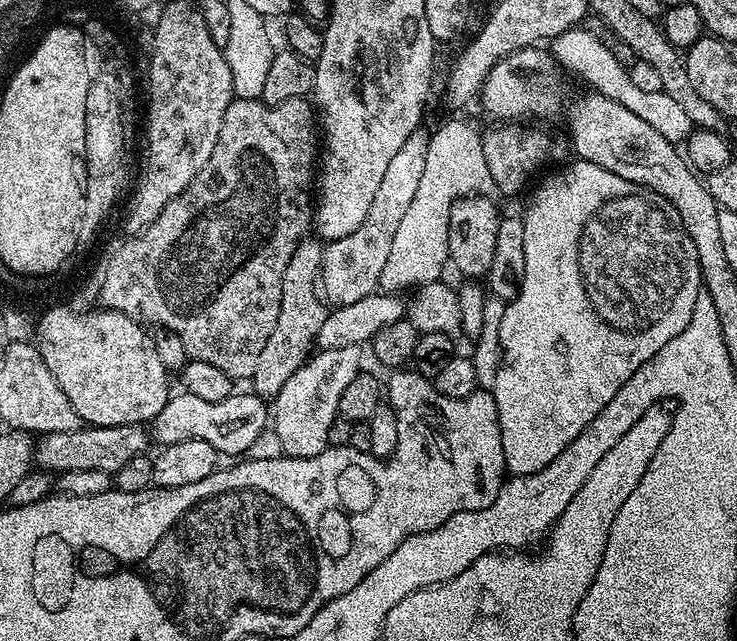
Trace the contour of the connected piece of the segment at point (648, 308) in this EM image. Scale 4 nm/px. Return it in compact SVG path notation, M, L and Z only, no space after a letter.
M577 159L575 163L558 169L553 176L546 177L537 186L528 209L522 212L526 226L526 274L524 281L520 283L519 294L510 301L502 316L498 335L503 355L494 372L496 385L491 385L490 388L492 395L496 397L498 422L502 430L504 467L512 476L534 474L550 466L550 462L554 462L554 458L558 458L558 454L562 454L562 450L566 450L566 446L570 446L570 442L574 442L574 438L578 438L578 434L582 434L582 430L586 430L586 426L594 422L602 406L606 406L606 402L610 402L610 398L614 398L614 394L622 390L626 378L630 378L630 374L634 374L638 366L654 359L658 350L662 350L662 346L670 342L670 338L678 338L678 334L686 330L690 314L694 314L694 302L702 295L702 277L700 263L696 261L696 247L691 238L685 236L667 198L649 188L643 188L641 184L618 178L618 174L592 164L589 160Z

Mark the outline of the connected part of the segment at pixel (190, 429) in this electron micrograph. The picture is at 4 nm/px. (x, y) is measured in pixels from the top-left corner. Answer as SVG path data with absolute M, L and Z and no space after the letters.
M181 391L179 395L169 395L160 413L151 421L151 435L155 439L157 436L161 445L201 440L210 442L216 453L225 452L230 456L239 457L245 454L254 440L269 427L269 405L255 394L247 394L248 396L233 394L222 402L206 402L203 398L194 398L194 394L186 391Z

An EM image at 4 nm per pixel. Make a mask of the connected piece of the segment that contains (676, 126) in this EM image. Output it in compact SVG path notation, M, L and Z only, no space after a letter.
M575 26L558 34L554 39L554 45L556 62L561 69L581 76L592 87L589 89L595 95L618 102L618 106L626 106L630 114L638 114L642 122L647 122L652 129L658 130L658 134L662 134L662 138L666 138L671 144L679 145L687 141L689 134L694 130L690 117L671 100L670 94L660 91L656 86L643 88L642 85L635 84L631 76L633 73L624 68L622 62L618 62L614 54L610 54L607 46L598 38L594 38L594 34L590 34L583 26Z

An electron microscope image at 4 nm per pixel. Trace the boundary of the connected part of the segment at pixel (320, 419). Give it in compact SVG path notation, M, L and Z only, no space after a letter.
M346 346L342 350L319 349L308 357L306 363L294 374L290 374L286 386L274 398L272 408L272 428L282 442L283 453L290 457L314 457L328 447L330 426L338 418L339 403L346 386L354 381L356 375L362 371L360 365L361 349L357 346Z

